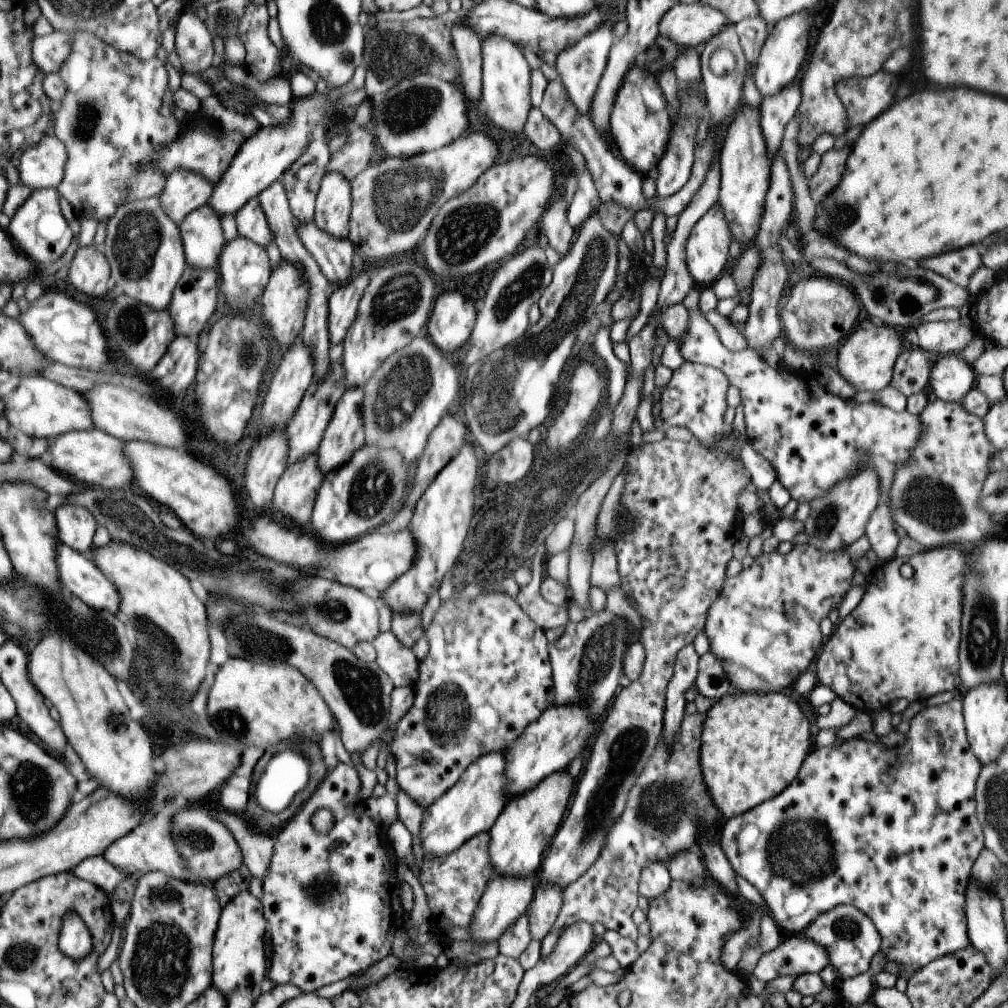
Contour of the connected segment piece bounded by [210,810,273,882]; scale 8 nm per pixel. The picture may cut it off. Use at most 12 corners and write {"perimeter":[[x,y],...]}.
{"perimeter":[[241,816],[210,817],[232,834],[242,864],[262,882],[273,837],[251,830]]}

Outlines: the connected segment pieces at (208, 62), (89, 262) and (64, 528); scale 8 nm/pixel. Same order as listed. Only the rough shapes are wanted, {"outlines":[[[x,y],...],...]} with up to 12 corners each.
{"outlines":[[[186,10],[173,25],[185,71],[201,74],[216,61],[211,34]],[[79,247],[71,255],[71,286],[103,296],[111,269],[100,247]],[[59,503],[56,538],[74,551],[91,547],[98,526],[84,506]]]}

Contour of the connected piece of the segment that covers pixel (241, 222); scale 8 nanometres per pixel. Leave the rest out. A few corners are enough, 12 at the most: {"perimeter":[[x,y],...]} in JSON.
{"perimeter":[[256,196],[234,219],[236,232],[263,248],[271,231]]}

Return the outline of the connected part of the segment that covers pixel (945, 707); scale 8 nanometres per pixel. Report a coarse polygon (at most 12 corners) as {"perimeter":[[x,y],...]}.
{"perimeter":[[962,701],[815,748],[721,821],[799,934],[837,905],[907,977],[969,944]]}

